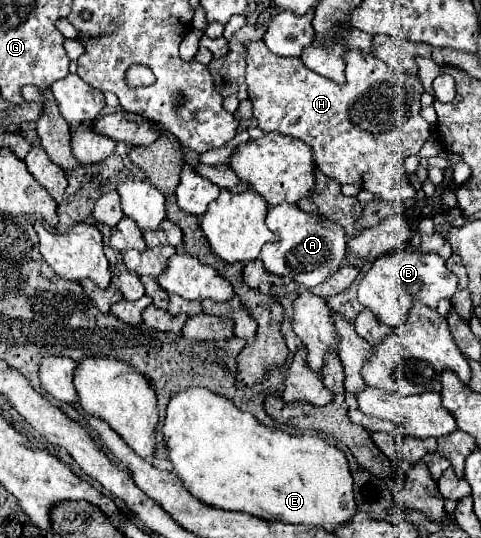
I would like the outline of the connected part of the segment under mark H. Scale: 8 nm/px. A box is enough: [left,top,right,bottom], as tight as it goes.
[247,40,429,202]

